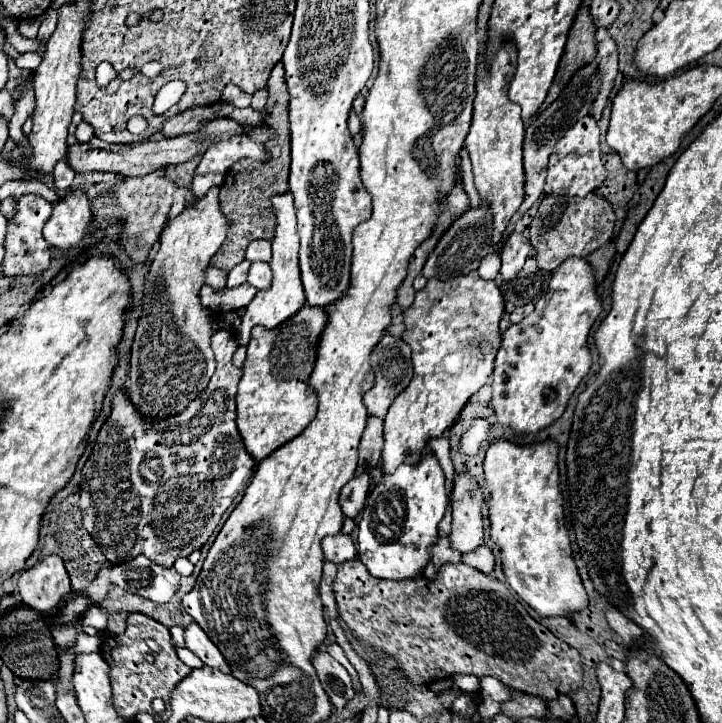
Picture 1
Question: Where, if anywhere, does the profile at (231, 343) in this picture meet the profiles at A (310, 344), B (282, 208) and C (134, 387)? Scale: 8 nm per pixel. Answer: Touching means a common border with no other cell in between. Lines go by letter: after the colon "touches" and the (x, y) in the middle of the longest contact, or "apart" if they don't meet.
A: touches (235, 420)
B: touches (236, 337)
C: touches (196, 395)

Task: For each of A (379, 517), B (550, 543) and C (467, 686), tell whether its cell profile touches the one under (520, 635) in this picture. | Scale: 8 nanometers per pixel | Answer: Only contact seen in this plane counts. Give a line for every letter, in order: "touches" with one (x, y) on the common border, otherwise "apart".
A: touches (385, 578)
B: touches (515, 592)
C: touches (465, 673)

